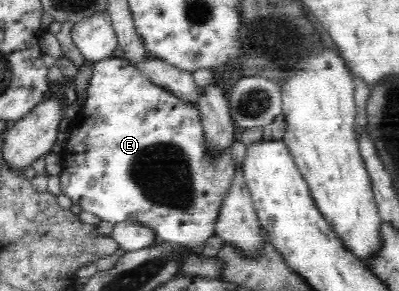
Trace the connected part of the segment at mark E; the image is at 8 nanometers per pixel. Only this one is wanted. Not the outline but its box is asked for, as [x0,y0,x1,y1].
[58,55,234,256]

